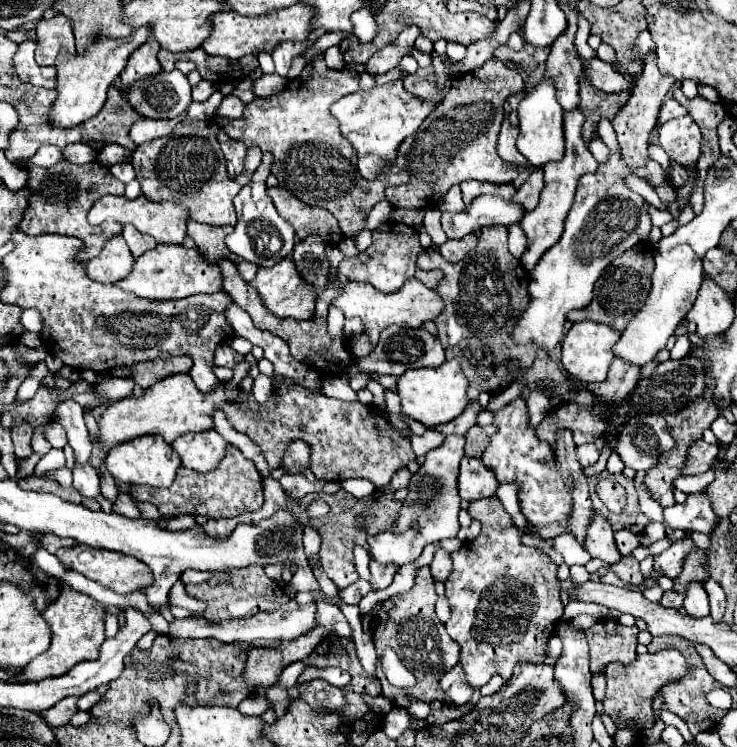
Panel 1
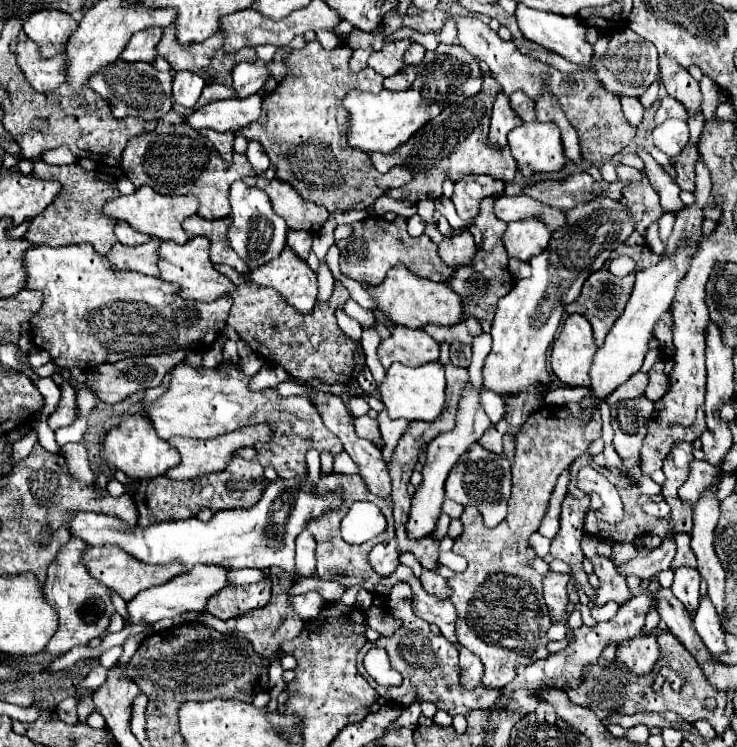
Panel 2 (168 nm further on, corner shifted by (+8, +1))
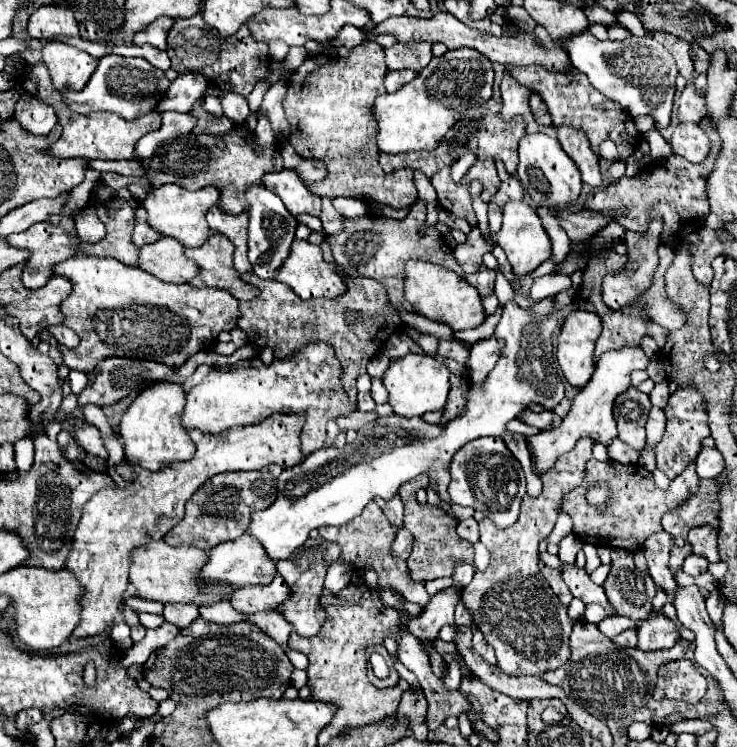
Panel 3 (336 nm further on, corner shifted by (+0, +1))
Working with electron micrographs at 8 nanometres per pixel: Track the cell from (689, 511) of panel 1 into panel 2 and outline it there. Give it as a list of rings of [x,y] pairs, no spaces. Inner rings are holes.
[[[695,460],[691,464],[689,478],[679,488],[679,498],[693,506],[699,500],[699,496],[703,496],[703,492],[707,492],[707,488],[713,486],[717,476],[721,476],[721,466],[707,464],[705,460]]]

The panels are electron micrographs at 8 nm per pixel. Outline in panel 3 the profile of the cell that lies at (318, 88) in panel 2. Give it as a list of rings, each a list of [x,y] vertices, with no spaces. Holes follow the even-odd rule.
[[[363,42],[351,50],[347,58],[323,58],[315,56],[309,58],[305,64],[319,64],[313,72],[303,72],[299,82],[291,82],[287,96],[283,100],[283,108],[287,114],[287,120],[291,124],[291,144],[303,158],[319,158],[327,164],[329,174],[323,182],[307,184],[307,188],[317,196],[353,196],[365,204],[385,204],[393,210],[401,210],[405,206],[411,206],[417,200],[417,188],[413,182],[413,170],[401,168],[393,174],[385,174],[379,166],[379,148],[375,144],[375,116],[373,116],[373,104],[377,94],[385,94],[383,88],[383,76],[387,72],[385,66],[385,54],[383,48],[377,42]]]

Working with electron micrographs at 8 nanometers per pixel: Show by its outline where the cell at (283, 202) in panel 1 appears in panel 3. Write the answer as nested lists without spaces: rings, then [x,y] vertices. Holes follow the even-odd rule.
[[[281,170],[281,172],[269,172],[263,176],[263,184],[267,190],[275,192],[285,208],[297,216],[297,214],[321,214],[321,198],[311,194],[307,186],[301,182],[295,170]]]

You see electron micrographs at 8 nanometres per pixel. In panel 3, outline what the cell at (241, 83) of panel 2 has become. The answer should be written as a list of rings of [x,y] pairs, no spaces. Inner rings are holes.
[[[221,92],[221,94],[219,94],[219,100],[221,100],[221,104],[223,104],[223,114],[225,114],[231,122],[235,122],[235,124],[245,122],[245,118],[247,118],[247,114],[249,114],[249,106],[247,106],[245,96],[237,96],[237,94],[233,94],[233,92]]]

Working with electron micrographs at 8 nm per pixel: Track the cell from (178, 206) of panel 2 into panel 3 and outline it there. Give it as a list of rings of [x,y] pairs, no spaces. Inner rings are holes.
[[[167,184],[161,188],[153,188],[147,194],[143,206],[149,214],[149,224],[155,230],[159,230],[163,236],[175,236],[183,246],[189,248],[189,246],[203,246],[207,242],[207,238],[211,236],[205,214],[217,202],[219,202],[219,190],[215,186],[205,186],[201,190],[189,192],[175,184]]]

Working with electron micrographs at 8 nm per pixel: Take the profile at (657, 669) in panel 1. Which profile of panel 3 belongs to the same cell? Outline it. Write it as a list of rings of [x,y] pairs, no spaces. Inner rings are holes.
[[[663,614],[651,616],[637,628],[639,648],[641,650],[661,650],[661,648],[673,648],[679,640],[679,628],[673,620],[669,620]]]

